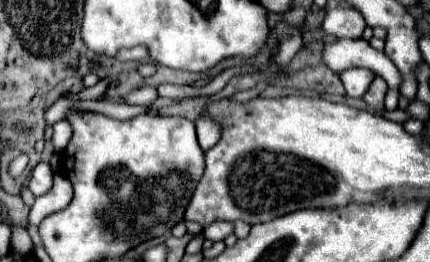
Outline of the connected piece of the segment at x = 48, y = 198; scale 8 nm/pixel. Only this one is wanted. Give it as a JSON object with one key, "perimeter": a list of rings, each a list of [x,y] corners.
{"perimeter":[[[55,176],[51,190],[45,192],[43,196],[37,196],[29,214],[29,226],[37,226],[45,216],[65,208],[71,202],[71,198],[73,198],[71,182],[63,176]]]}

